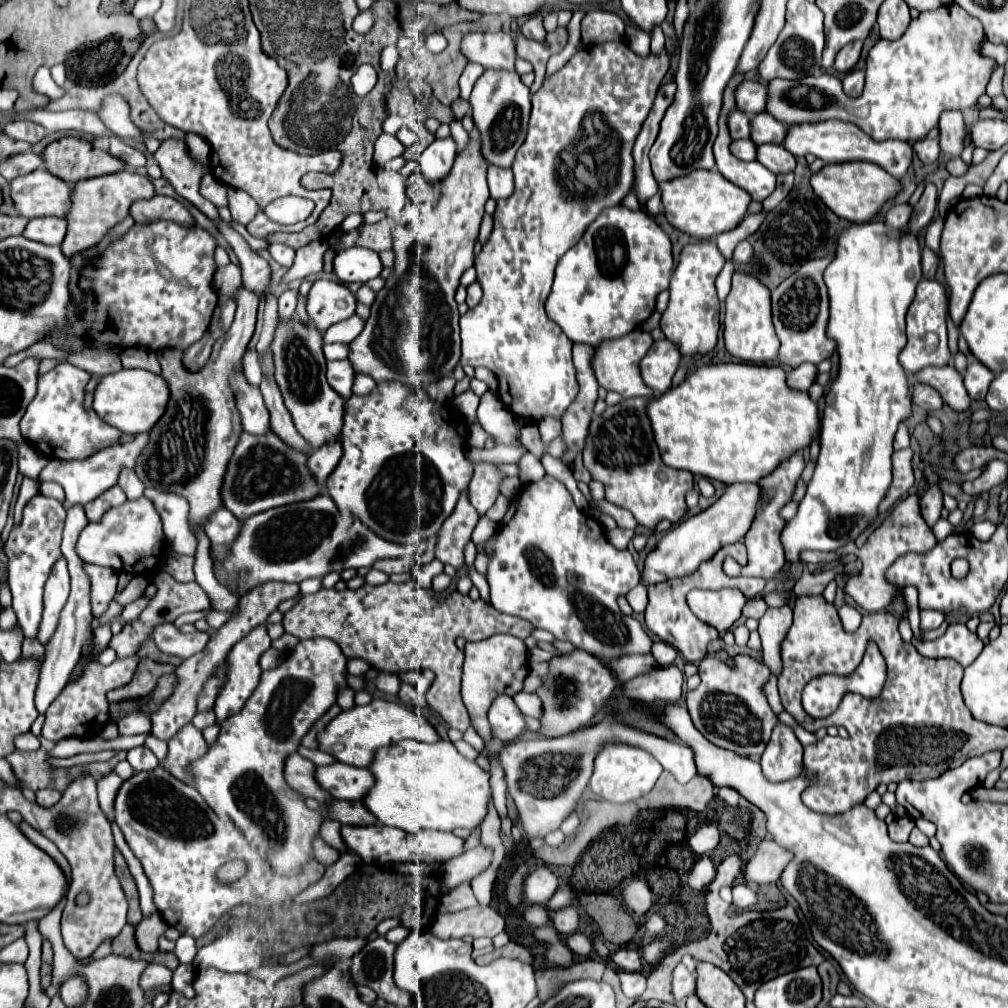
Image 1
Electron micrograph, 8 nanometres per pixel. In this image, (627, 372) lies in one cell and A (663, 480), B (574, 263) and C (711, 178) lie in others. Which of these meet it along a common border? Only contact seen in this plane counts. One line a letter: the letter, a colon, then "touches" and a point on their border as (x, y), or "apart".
A: touches (635, 397)
B: touches (616, 337)
C: apart

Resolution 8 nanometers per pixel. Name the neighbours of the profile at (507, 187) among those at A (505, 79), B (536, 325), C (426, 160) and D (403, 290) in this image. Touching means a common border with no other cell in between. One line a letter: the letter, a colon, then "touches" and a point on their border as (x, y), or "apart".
A: touches (500, 166)
B: touches (513, 183)
C: apart
D: touches (486, 181)

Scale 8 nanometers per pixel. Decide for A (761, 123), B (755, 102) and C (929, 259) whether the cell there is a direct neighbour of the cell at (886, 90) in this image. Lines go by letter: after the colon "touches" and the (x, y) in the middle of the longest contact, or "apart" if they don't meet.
A: touches (775, 118)
B: touches (766, 97)
C: apart

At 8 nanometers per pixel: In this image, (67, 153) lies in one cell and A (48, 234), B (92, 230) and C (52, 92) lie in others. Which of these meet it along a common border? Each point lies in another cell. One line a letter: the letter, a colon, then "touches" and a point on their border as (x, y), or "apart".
A: apart
B: touches (98, 175)
C: apart

